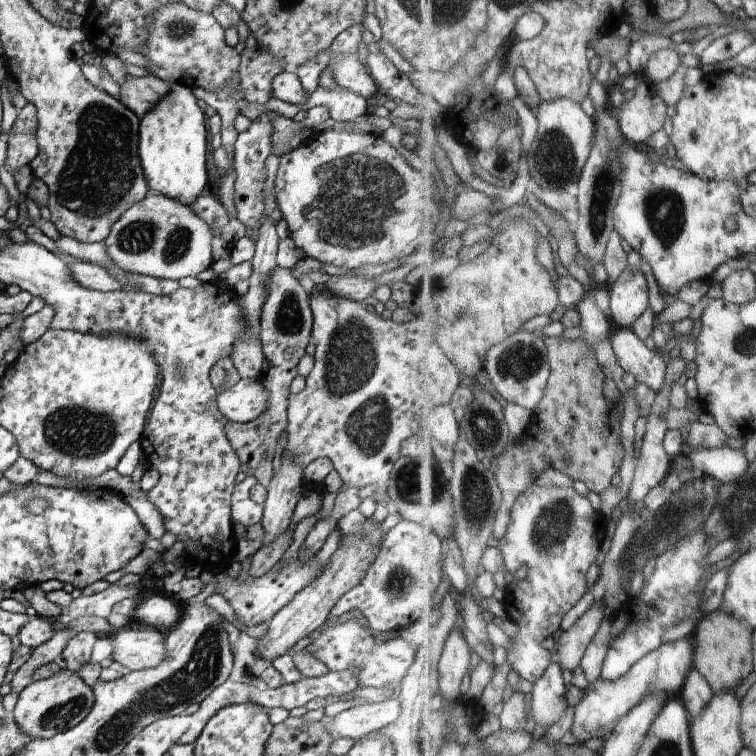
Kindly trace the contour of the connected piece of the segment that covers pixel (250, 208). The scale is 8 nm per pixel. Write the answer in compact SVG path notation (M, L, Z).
M268 112L254 119L251 127L240 133L235 142L235 163L233 164L237 174L233 198L235 217L250 230L259 228L258 218L264 213L264 200L262 199L262 188L264 188L266 180L266 164L264 162L270 156L273 114L274 112Z

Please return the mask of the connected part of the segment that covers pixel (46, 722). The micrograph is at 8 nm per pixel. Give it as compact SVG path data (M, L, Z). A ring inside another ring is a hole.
M62 668L53 677L25 686L24 690L19 692L14 710L9 714L30 740L52 739L80 724L89 715L94 701L92 687L86 685L77 673Z

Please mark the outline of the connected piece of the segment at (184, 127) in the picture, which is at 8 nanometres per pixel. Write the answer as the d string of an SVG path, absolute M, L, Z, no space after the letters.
M175 83L171 91L144 118L139 121L138 156L144 178L150 190L160 192L165 197L192 206L196 199L209 190L208 180L208 134L206 134L206 116L196 103L197 98L190 87Z

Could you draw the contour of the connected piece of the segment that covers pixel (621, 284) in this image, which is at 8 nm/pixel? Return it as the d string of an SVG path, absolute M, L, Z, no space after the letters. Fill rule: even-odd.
M630 266L611 291L610 315L622 327L632 328L650 308L650 280L638 266Z

